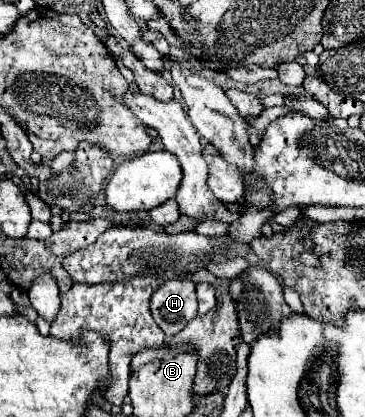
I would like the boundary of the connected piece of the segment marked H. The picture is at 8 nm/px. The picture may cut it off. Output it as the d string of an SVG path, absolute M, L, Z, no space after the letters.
M187 280L163 282L153 292L149 308L153 312L153 320L165 332L165 336L173 338L197 314L195 284Z

